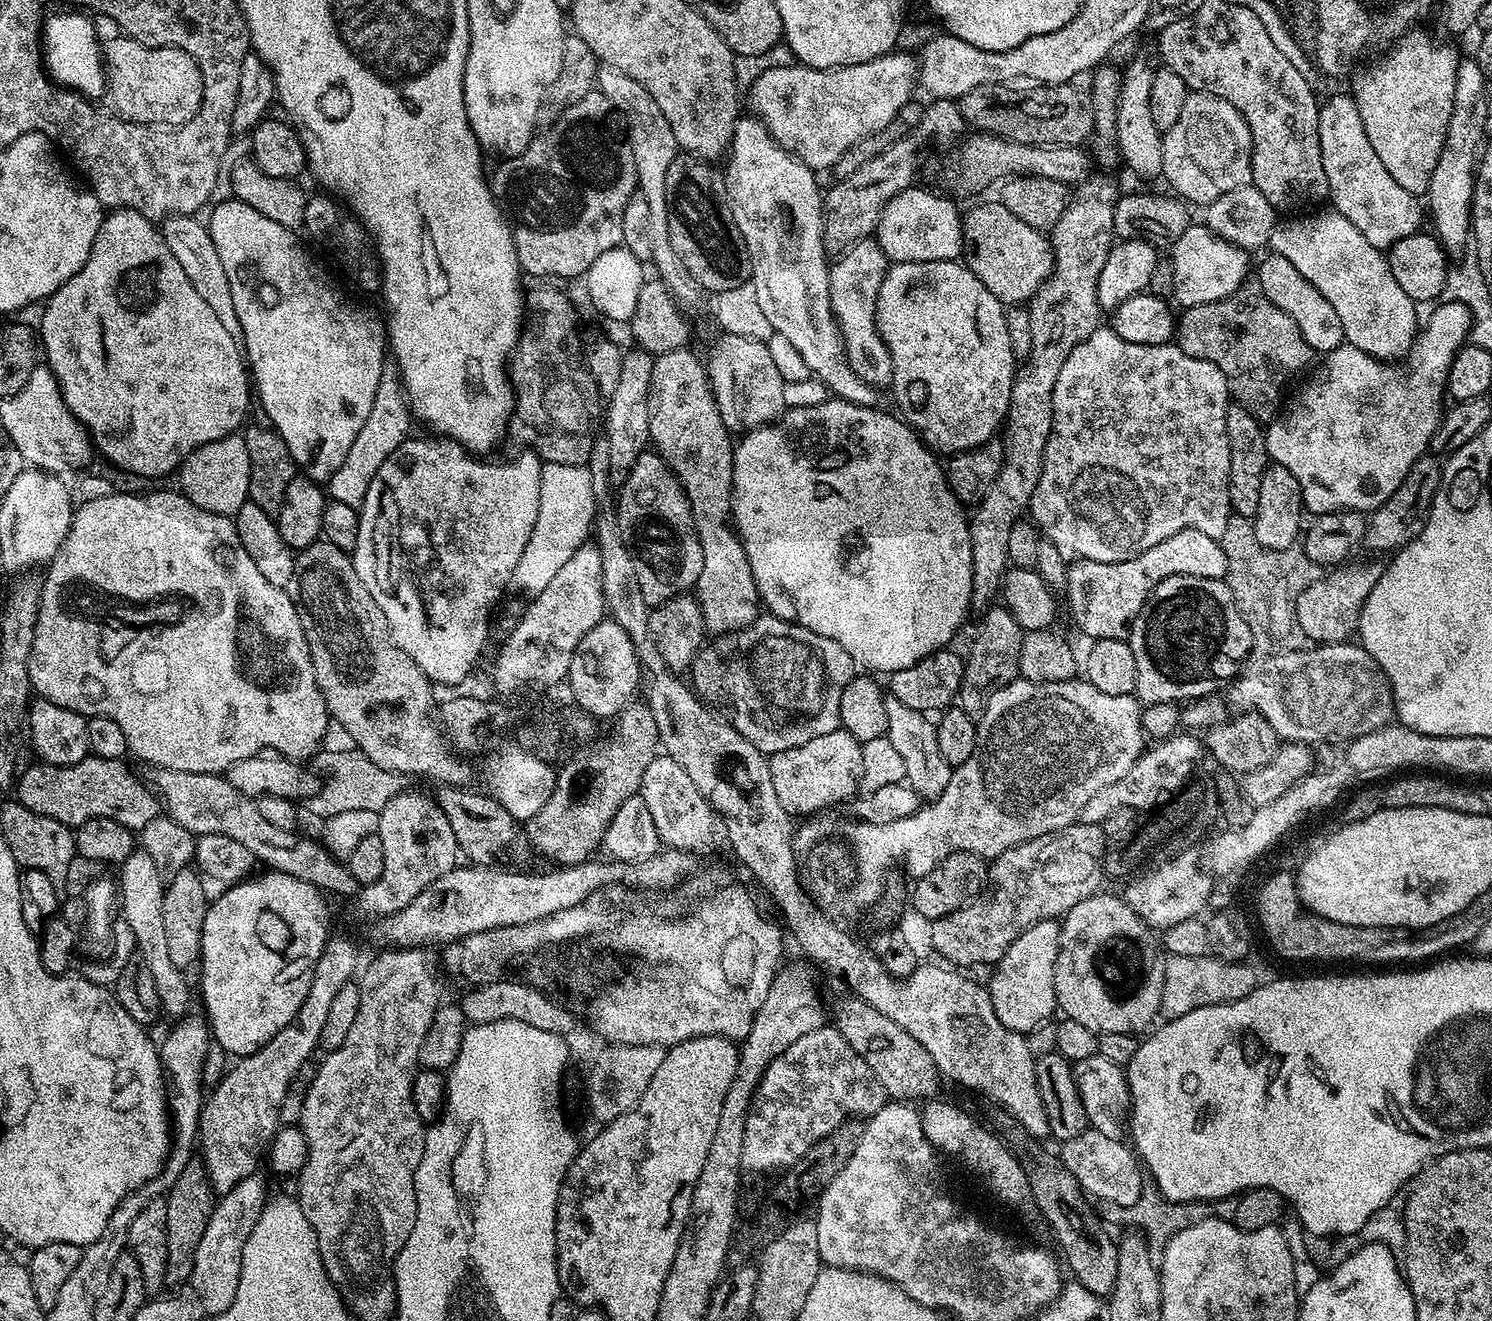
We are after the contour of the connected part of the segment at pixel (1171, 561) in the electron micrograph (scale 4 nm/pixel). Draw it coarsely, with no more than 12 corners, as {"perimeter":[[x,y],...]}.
{"perimeter":[[1187,528],[1126,562],[1068,565],[1089,641],[1128,640],[1171,576],[1224,580],[1219,539]]}

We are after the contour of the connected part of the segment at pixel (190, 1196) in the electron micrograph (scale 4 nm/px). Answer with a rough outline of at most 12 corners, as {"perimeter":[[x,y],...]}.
{"perimeter":[[193,1158],[166,1193],[165,1285],[183,1286],[217,1197]]}

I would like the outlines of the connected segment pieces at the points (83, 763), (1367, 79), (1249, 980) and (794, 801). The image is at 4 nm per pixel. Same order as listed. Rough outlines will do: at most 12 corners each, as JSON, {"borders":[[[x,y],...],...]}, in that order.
{"borders":[[[124,760],[36,762],[14,796],[73,830],[139,830],[162,801]],[[1411,30],[1356,76],[1366,138],[1424,194],[1460,56]],[[1168,956],[1159,1015],[1229,1004],[1258,986],[1248,962]],[[843,730],[773,752],[778,800],[812,817],[860,792],[862,745]]]}

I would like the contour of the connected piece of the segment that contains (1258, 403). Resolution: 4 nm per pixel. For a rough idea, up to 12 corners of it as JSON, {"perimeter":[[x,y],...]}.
{"perimeter":[[1252,282],[1184,308],[1174,343],[1261,422],[1314,359]]}

